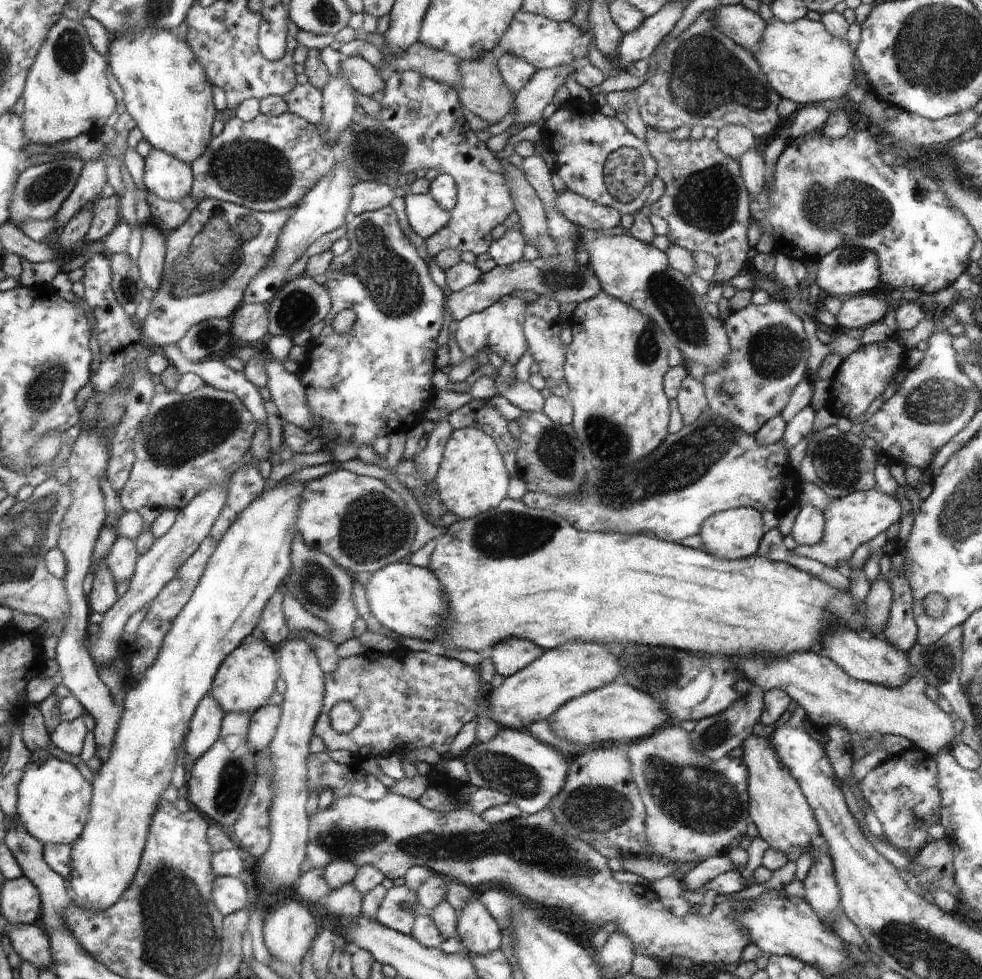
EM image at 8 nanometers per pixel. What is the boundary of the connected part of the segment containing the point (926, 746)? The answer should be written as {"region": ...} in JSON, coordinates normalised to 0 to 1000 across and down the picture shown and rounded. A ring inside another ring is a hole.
{"region":[[[821,665],[809,667],[801,671],[790,673],[753,673],[742,672],[748,679],[752,679],[759,689],[767,697],[768,701],[774,702],[778,707],[784,704],[794,704],[804,710],[804,713],[812,721],[817,721],[822,727],[822,733],[833,745],[837,746],[850,737],[858,742],[865,750],[876,751],[880,756],[888,751],[914,751],[924,754],[935,765],[942,766],[952,771],[959,764],[968,765],[969,761],[977,757],[976,750],[971,747],[969,735],[965,728],[962,728],[943,710],[944,697],[941,692],[935,689],[925,694],[925,698],[914,703],[906,703],[902,700],[885,698],[872,695],[860,684],[857,684],[848,674],[833,666]]]}

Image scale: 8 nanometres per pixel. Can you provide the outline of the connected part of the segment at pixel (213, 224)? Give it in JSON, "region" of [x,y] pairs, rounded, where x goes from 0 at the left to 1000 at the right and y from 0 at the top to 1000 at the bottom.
{"region":[[[208,203],[197,212],[191,225],[168,243],[168,269],[165,277],[163,296],[153,305],[153,321],[142,333],[146,352],[155,360],[167,351],[179,351],[188,345],[189,339],[199,331],[212,326],[234,325],[248,309],[248,298],[255,288],[269,276],[284,254],[284,243],[299,212],[278,216],[257,216],[246,209]]]}

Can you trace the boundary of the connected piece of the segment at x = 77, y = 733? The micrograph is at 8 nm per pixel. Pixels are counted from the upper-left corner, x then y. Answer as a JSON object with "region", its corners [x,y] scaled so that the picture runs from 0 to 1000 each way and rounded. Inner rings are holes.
{"region":[[[88,728],[80,732],[79,735],[61,736],[56,747],[51,750],[55,762],[58,762],[75,774],[81,772],[87,753],[89,752],[88,741],[86,741],[85,736]]]}

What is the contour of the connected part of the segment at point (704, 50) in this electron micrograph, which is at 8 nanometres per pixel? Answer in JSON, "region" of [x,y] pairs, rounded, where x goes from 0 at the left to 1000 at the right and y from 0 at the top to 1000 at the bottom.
{"region":[[[715,12],[703,28],[667,53],[670,70],[648,91],[652,118],[660,130],[685,135],[692,129],[730,131],[756,128],[779,145],[795,129],[790,114],[794,98],[784,88],[767,55],[724,26],[722,12]]]}

